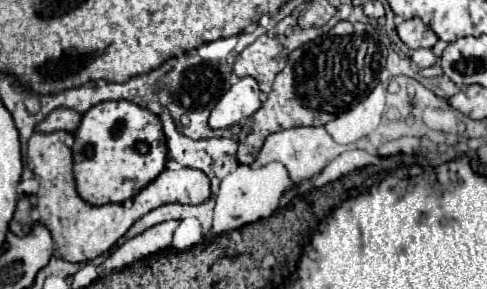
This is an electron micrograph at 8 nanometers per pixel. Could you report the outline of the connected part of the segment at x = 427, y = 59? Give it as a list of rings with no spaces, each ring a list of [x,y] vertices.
[[[416,49],[410,55],[410,61],[418,67],[418,69],[426,69],[430,65],[438,63],[438,57],[432,53],[432,49]]]

